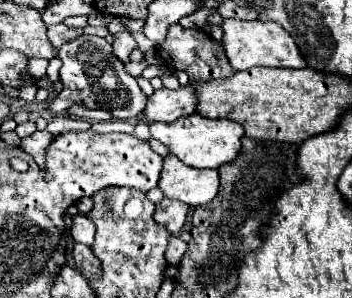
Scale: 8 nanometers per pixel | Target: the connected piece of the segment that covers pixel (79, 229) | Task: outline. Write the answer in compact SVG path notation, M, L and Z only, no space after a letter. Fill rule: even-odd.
M77 213L73 217L73 227L71 227L71 237L83 245L91 245L93 237L95 237L95 225L83 215Z

